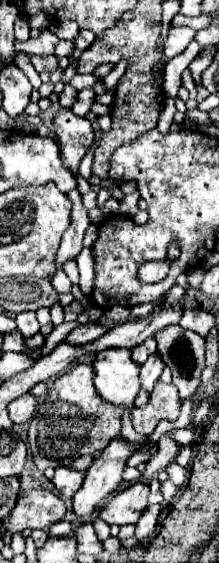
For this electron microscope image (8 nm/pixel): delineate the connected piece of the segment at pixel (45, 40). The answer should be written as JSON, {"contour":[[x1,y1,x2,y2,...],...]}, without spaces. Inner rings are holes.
{"contour":[[46,30,40,34,40,38,30,38,24,44,16,42,16,50,28,52,28,54,38,54,38,56,48,56,48,54,54,54,56,44,58,44,58,38]]}

